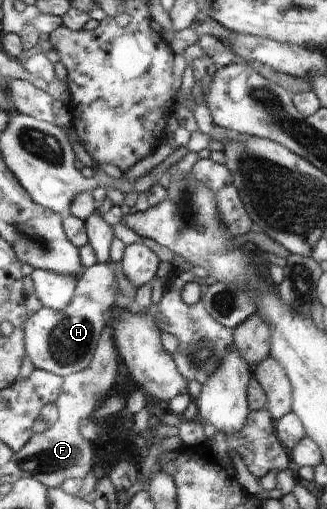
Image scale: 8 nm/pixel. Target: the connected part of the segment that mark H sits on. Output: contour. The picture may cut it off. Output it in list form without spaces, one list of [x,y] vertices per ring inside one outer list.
[[[94,264],[84,271],[76,281],[76,290],[72,302],[65,310],[54,311],[43,306],[37,312],[31,312],[23,323],[25,331],[25,349],[27,357],[36,369],[60,376],[65,379],[70,374],[77,374],[92,364],[100,335],[108,325],[109,310],[116,299],[114,265]]]

